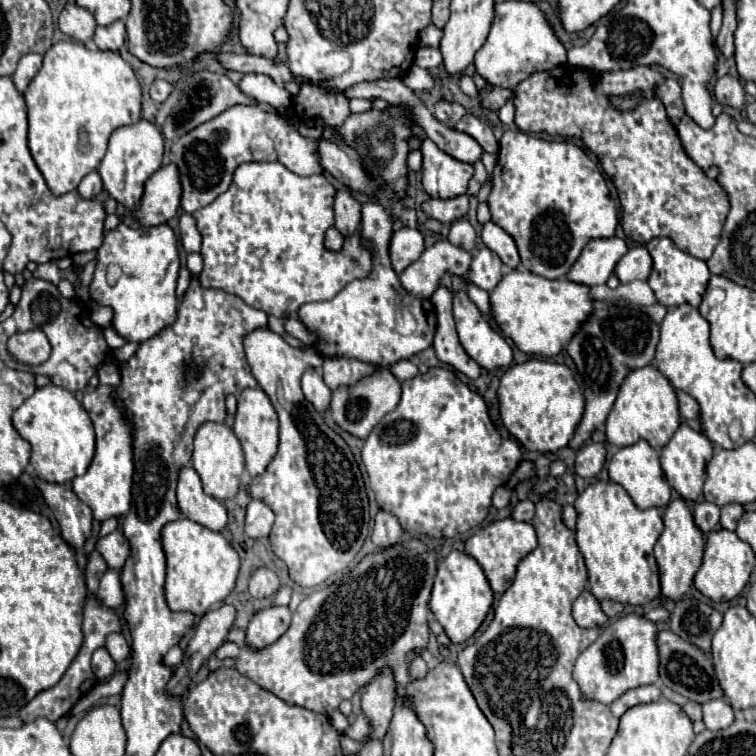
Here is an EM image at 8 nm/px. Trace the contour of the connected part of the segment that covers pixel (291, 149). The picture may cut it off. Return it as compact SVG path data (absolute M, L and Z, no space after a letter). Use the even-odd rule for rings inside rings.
M233 105L225 109L211 121L183 135L177 143L173 143L171 151L179 167L181 185L183 185L181 207L187 213L193 213L209 205L217 195L227 191L235 167L245 161L281 161L289 171L301 177L323 173L317 141L303 137L281 115L273 111L265 111L259 105ZM195 143L199 143L201 149L205 151L193 153Z

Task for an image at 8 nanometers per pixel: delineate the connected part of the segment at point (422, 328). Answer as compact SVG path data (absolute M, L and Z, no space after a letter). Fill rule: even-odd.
M379 203L363 205L361 237L373 249L373 267L369 277L347 283L333 299L319 303L305 303L299 309L299 319L317 333L317 351L325 357L355 357L373 365L391 365L401 359L427 349L433 343L437 318L435 307L423 309L423 301L407 295L399 287L397 273L389 261L389 239L391 239L391 215Z

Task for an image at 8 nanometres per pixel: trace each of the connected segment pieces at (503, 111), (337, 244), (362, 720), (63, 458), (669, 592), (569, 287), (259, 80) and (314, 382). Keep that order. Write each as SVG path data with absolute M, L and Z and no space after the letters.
M511 95L509 99L507 99L507 103L499 109L499 117L501 117L501 121L503 123L513 123L513 115L515 115L515 95Z
M333 226L325 233L324 245L328 250L338 252L341 250L344 239L339 231Z
M361 713L361 715L357 715L357 721L355 721L357 725L351 725L349 729L347 729L347 735L351 737L351 739L355 739L355 741L367 741L369 739L369 735L371 735L371 723L367 721L367 717Z
M47 385L37 389L15 413L13 427L31 443L31 465L39 479L47 483L65 483L77 475L83 475L93 459L95 431L89 413L81 407L73 393L61 387Z
M673 499L667 505L667 509L663 513L663 523L665 523L665 529L659 537L659 541L655 543L655 559L659 565L661 595L671 599L671 601L679 601L691 589L693 577L695 577L697 569L701 567L703 533L695 527L691 509L687 507L687 503L683 499Z
M511 271L491 293L491 307L499 329L513 339L513 343L531 355L553 357L569 345L579 327L593 315L591 289L583 283L567 279L543 279L531 271Z
M261 73L243 75L243 79L239 81L239 89L247 97L253 97L257 103L267 103L275 109L285 109L291 103L291 93L279 87L271 77Z
M307 369L301 381L303 387L303 395L305 399L315 407L315 411L325 413L329 409L331 403L331 389L325 385L321 371L317 369Z

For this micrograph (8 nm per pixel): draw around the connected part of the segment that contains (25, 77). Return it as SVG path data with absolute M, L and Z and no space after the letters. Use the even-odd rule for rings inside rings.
M31 53L31 55L25 55L23 59L19 59L17 71L13 73L13 83L15 83L15 87L17 87L19 93L25 93L27 85L37 75L37 71L41 67L41 61L43 61L43 57L37 55L37 53Z

